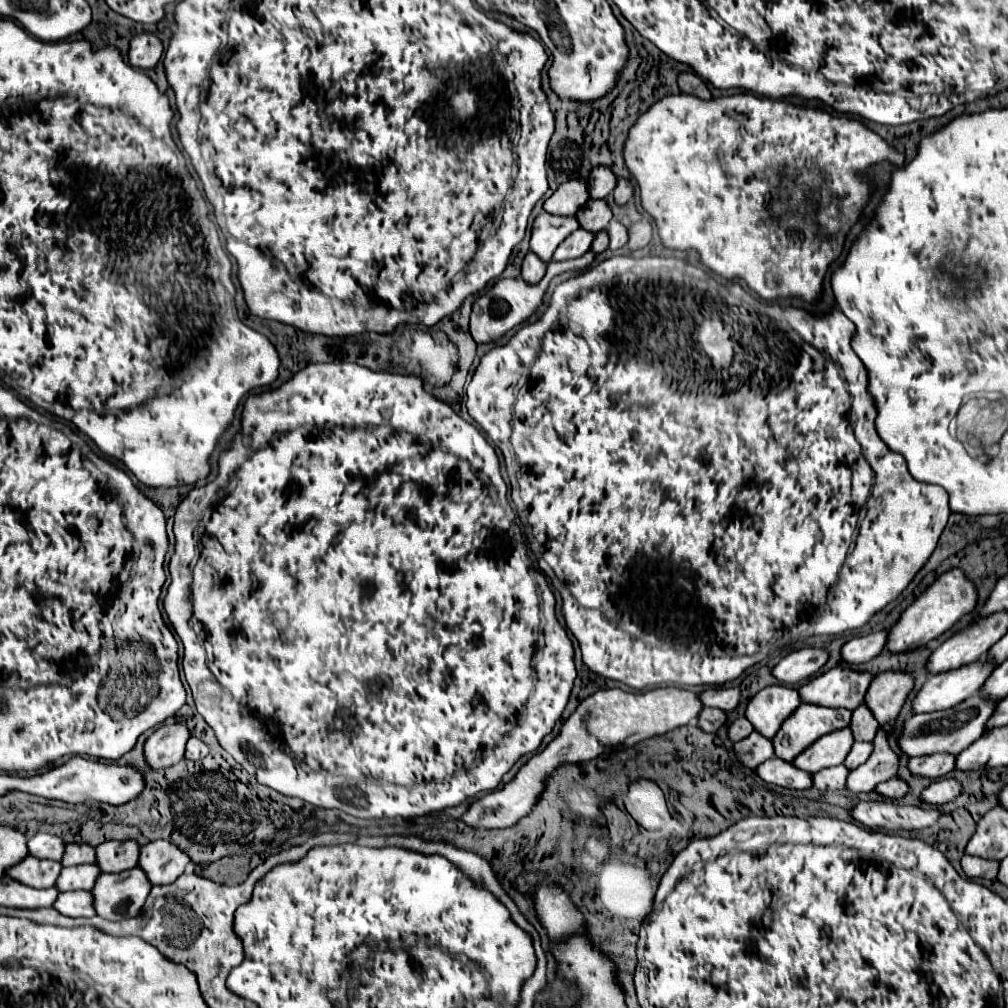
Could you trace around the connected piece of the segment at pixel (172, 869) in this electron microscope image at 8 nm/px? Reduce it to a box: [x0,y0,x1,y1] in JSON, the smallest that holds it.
[140,841,190,885]

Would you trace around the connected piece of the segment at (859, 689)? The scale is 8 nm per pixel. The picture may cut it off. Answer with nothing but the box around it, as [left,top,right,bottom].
[798,669,872,711]

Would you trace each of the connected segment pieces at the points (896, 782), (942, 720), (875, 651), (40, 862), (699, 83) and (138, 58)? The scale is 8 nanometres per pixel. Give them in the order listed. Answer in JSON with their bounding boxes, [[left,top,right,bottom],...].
[[874,779,908,799],[898,695,994,757],[840,631,888,665],[6,855,62,889],[678,73,712,99],[128,33,162,69]]

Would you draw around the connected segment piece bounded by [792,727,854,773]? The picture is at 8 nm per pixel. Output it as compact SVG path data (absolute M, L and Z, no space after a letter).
M848 727L834 731L830 735L820 737L806 751L802 751L792 761L792 765L796 765L798 769L802 769L806 773L818 773L820 769L842 765L852 743L854 743L854 739L852 739L852 731Z

